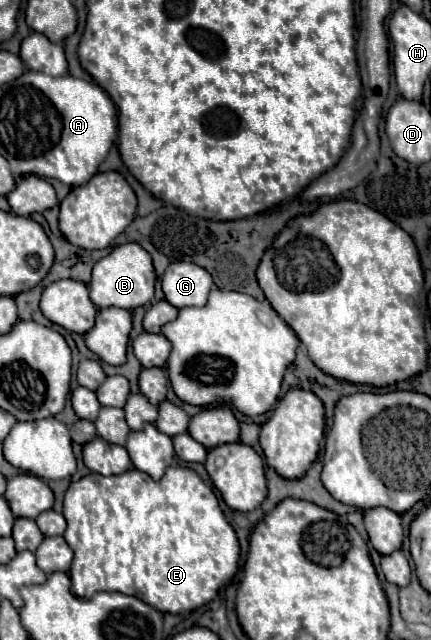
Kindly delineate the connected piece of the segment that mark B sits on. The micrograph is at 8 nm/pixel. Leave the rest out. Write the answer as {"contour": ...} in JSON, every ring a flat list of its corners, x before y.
{"contour":[[124,243,112,249,110,255,102,257,92,267,92,281,88,283,88,289,94,307,98,309,122,307,132,311,140,305,146,305,154,297,154,283,156,283,156,273,150,255,138,243]]}

